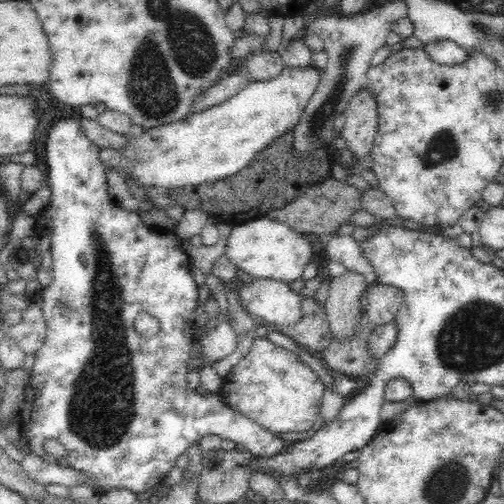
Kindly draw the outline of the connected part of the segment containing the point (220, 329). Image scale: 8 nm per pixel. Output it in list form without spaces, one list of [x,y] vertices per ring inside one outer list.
[[[225,321],[201,338],[202,354],[213,364],[234,353],[237,349],[237,333]]]

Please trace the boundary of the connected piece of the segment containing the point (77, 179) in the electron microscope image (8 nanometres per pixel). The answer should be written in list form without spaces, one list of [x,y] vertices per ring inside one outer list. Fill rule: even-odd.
[[[72,118],[56,121],[46,135],[46,162],[48,166],[48,177],[45,185],[49,187],[50,202],[48,207],[35,218],[36,234],[46,235],[50,238],[50,250],[53,258],[53,281],[40,289],[41,301],[38,306],[42,309],[42,314],[47,325],[46,340],[44,345],[35,353],[36,361],[29,381],[29,387],[33,390],[26,390],[26,400],[22,406],[22,426],[24,426],[24,436],[32,454],[42,458],[49,464],[58,464],[62,467],[72,468],[84,474],[86,482],[98,492],[108,492],[127,488],[137,495],[144,496],[149,489],[156,484],[163,483],[166,474],[177,466],[178,458],[187,452],[188,448],[206,435],[216,435],[222,439],[232,440],[236,445],[242,445],[249,450],[254,457],[270,458],[282,452],[284,439],[262,428],[252,419],[244,416],[240,411],[236,411],[226,405],[223,396],[218,393],[209,393],[201,396],[188,387],[187,382],[187,363],[192,343],[196,340],[194,334],[194,310],[198,306],[198,287],[196,281],[189,270],[189,258],[186,251],[181,247],[180,239],[175,233],[170,231],[159,231],[146,226],[138,217],[138,211],[129,212],[120,207],[114,197],[108,194],[106,184],[106,174],[104,163],[100,160],[100,147],[94,144],[81,129],[78,120]],[[140,314],[151,314],[160,322],[160,331],[157,335],[145,340],[134,328],[134,322]],[[47,438],[56,439],[66,448],[66,458],[54,458],[44,450],[44,440]]]

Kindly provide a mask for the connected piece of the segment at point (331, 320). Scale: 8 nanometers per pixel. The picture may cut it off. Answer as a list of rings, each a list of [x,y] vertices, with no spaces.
[[[344,271],[330,279],[324,304],[329,330],[332,337],[348,340],[358,328],[359,310],[363,305],[367,282],[363,274],[354,271]]]

